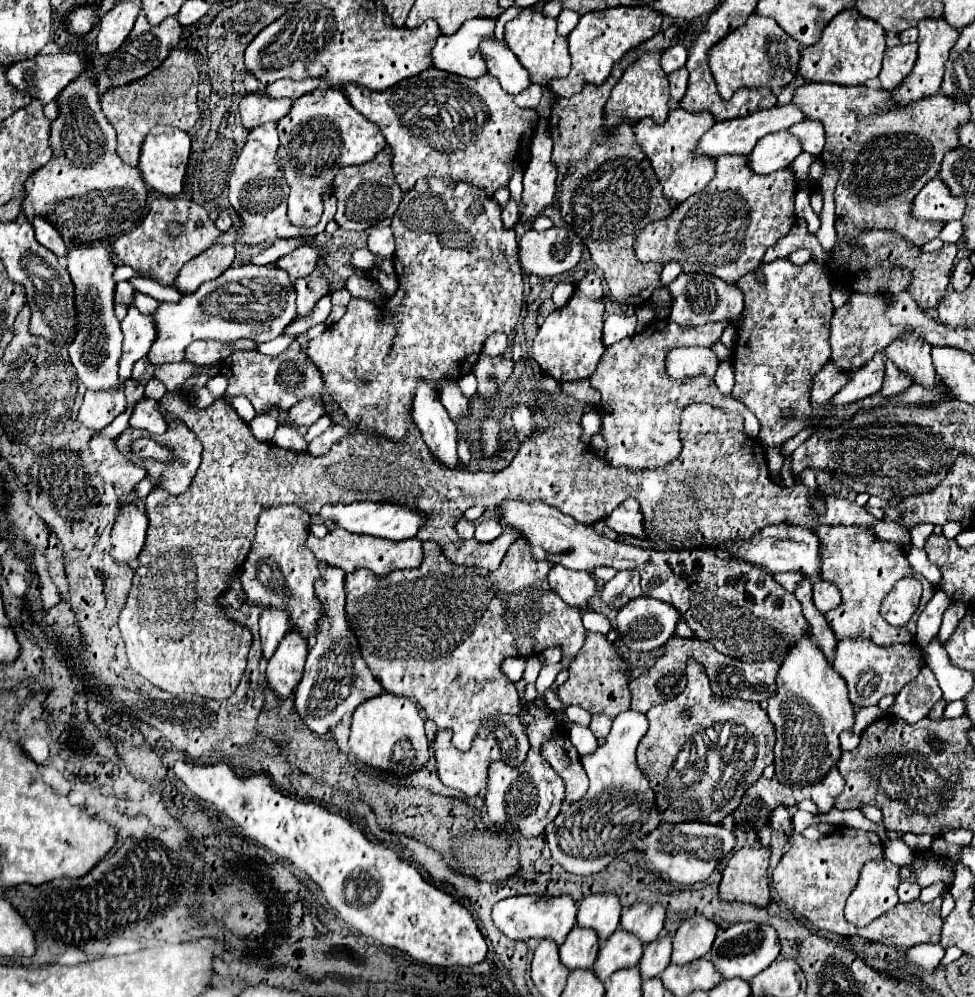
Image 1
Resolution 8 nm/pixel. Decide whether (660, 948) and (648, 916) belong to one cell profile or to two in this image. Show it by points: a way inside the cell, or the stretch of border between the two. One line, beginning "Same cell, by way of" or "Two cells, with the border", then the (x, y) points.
Two cells, with the border (644, 946), (651, 944), (653, 941), (655, 941), (656, 938), (659, 938), (663, 933)

